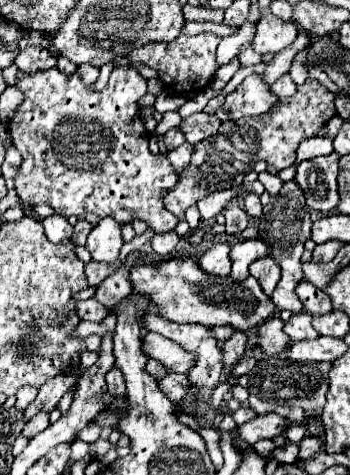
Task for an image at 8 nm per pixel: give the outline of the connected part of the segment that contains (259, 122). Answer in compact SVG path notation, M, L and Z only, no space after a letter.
M308 79L304 85L298 87L298 91L292 97L280 99L262 117L246 117L242 121L222 123L214 137L208 137L194 145L192 161L182 171L176 187L166 195L164 207L172 215L180 217L202 197L240 185L244 175L252 171L258 161L266 161L274 169L290 167L296 161L296 149L300 141L312 137L334 115L334 93L330 93L320 81Z

